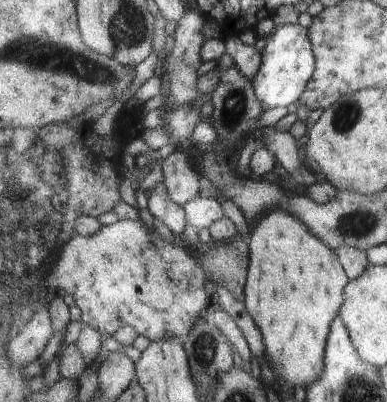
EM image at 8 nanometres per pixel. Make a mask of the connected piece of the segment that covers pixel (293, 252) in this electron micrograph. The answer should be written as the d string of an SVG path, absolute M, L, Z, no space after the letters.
M276 209L270 214L263 216L260 221L252 224L250 231L250 247L251 247L251 264L249 271L249 282L246 288L246 297L245 305L247 306L248 312L251 314L251 317L255 320L257 325L260 327L263 334L263 341L265 342L267 355L272 362L277 375L281 377L282 380L288 382L290 386L308 386L318 379L322 379L326 371L326 359L327 359L327 350L329 345L329 339L331 336L331 331L333 330L334 321L340 316L342 308L346 303L346 288L349 286L351 279L344 267L342 261L336 250L332 247L328 247L328 243L324 243L320 237L312 235L312 231L308 228L308 225L304 221L300 221L296 215L288 213L282 209Z

